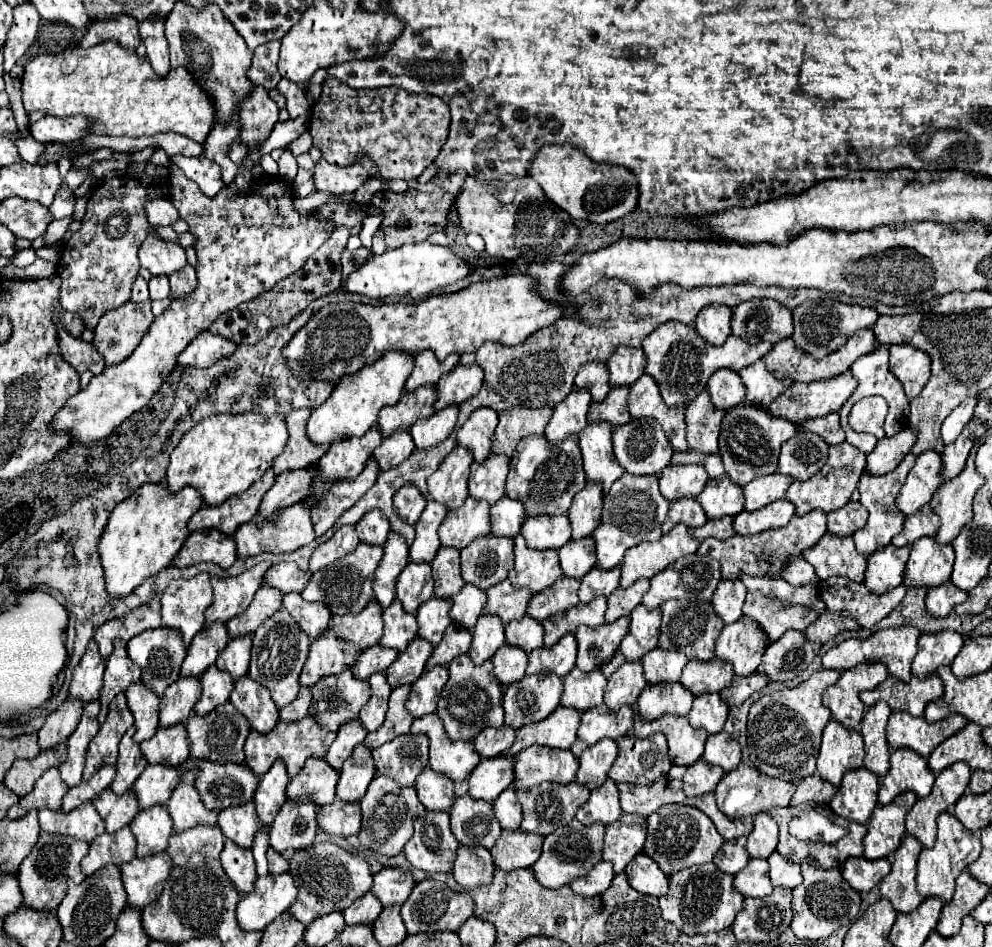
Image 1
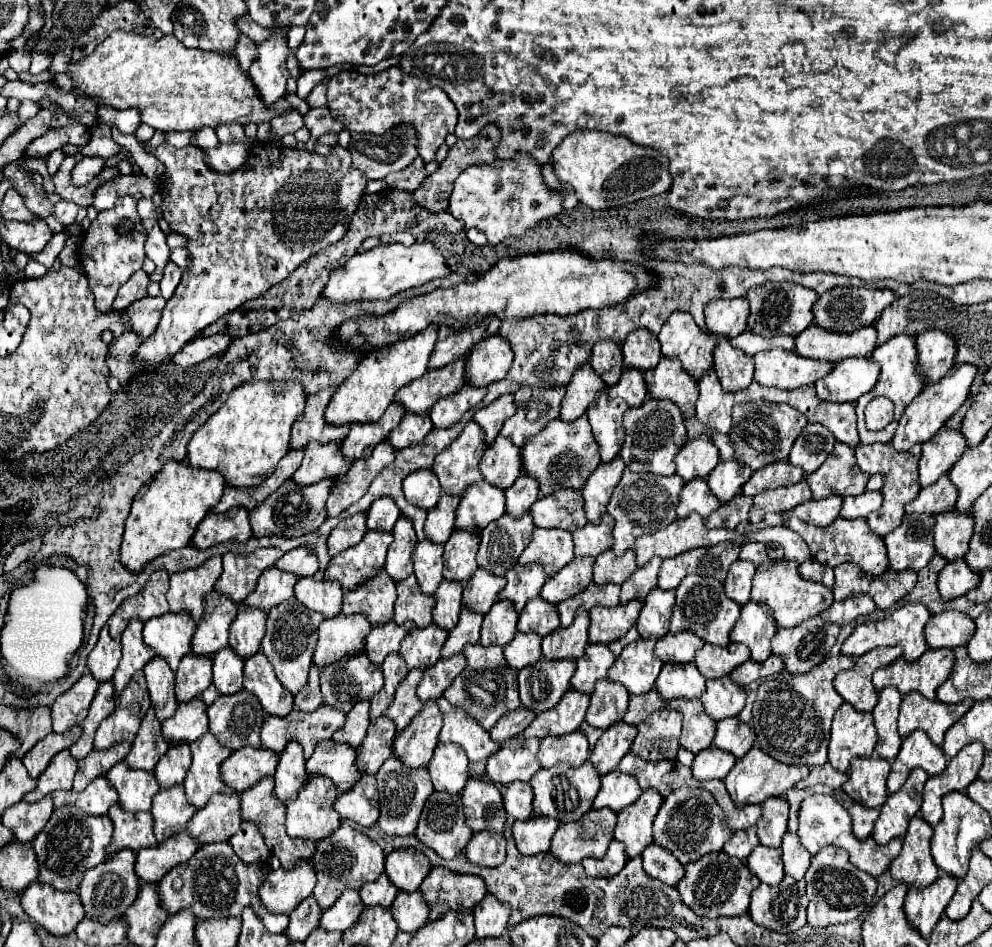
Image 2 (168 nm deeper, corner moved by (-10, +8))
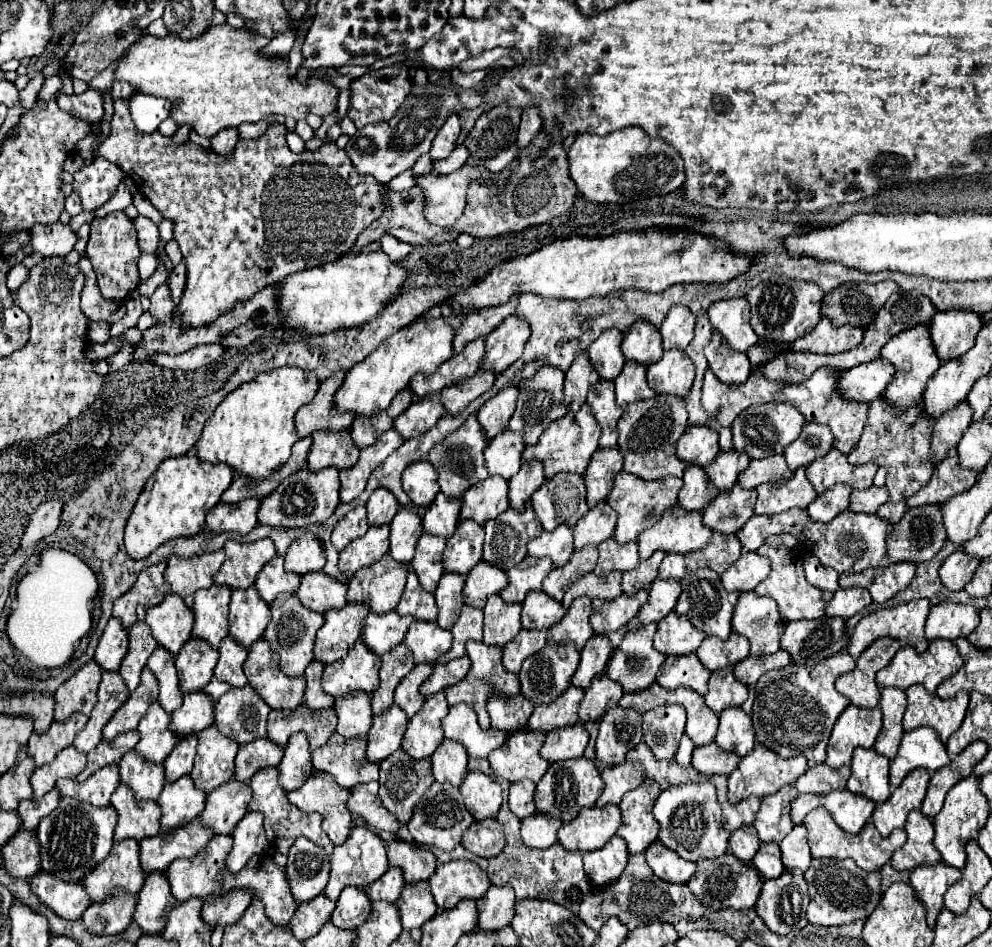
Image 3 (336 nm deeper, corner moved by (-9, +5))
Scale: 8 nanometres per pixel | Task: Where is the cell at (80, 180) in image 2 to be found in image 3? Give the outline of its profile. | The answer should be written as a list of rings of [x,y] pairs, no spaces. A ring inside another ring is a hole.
[[[114,99],[114,117],[112,117],[112,133],[110,137],[106,137],[106,141],[98,147],[98,157],[104,157],[108,161],[112,161],[114,165],[120,165],[120,169],[124,169],[126,175],[130,175],[134,179],[134,183],[138,185],[140,193],[144,193],[144,197],[148,197],[148,201],[168,219],[172,219],[176,223],[174,227],[174,239],[180,243],[184,261],[188,265],[188,283],[186,283],[186,291],[182,295],[180,305],[176,307],[176,313],[182,315],[182,323],[190,327],[200,327],[206,325],[210,321],[214,321],[218,315],[230,311],[234,307],[236,301],[246,301],[250,299],[254,293],[258,293],[260,289],[274,285],[276,281],[282,281],[282,277],[298,273],[298,271],[306,271],[306,269],[314,269],[318,265],[324,265],[328,261],[336,261],[338,257],[342,257],[346,251],[352,249],[352,245],[358,241],[358,235],[372,223],[376,221],[384,209],[386,209],[386,185],[376,183],[374,177],[356,173],[356,169],[352,169],[352,161],[348,161],[346,151],[338,149],[336,143],[324,143],[320,149],[316,151],[302,151],[302,153],[292,153],[288,143],[286,143],[286,127],[284,125],[270,125],[266,129],[266,133],[258,139],[242,139],[236,143],[234,155],[230,157],[220,157],[218,153],[214,153],[212,149],[204,149],[192,141],[186,141],[182,145],[174,143],[170,137],[164,137],[160,131],[156,133],[140,133],[134,125],[132,125],[132,117],[130,117],[130,109],[128,109],[128,101],[130,99]]]

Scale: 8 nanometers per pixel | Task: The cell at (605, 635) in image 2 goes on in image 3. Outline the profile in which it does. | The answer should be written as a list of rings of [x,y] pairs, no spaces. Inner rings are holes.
[[[640,589],[634,595],[620,595],[612,601],[604,601],[604,599],[592,599],[592,629],[598,635],[610,633],[620,629],[622,625],[626,625],[638,611],[640,607],[646,603],[648,599],[648,591]]]

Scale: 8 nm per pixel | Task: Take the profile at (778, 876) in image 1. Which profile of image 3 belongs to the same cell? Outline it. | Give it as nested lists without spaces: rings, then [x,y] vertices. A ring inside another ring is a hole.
[[[796,825],[780,841],[780,849],[782,849],[782,863],[786,869],[806,871],[810,867],[812,855],[810,855],[810,847],[808,847],[808,831],[804,829],[804,825]]]

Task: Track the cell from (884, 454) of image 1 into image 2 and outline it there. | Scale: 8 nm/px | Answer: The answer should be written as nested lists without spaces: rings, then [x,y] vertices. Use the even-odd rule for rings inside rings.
[[[963,364],[963,366],[955,366],[945,378],[941,378],[939,382],[927,384],[921,394],[907,406],[907,410],[903,412],[899,426],[895,430],[895,436],[891,440],[895,450],[909,450],[915,444],[923,444],[929,438],[933,438],[935,432],[939,432],[939,428],[947,422],[947,418],[965,402],[967,394],[969,394],[969,386],[975,378],[975,366],[971,364]]]

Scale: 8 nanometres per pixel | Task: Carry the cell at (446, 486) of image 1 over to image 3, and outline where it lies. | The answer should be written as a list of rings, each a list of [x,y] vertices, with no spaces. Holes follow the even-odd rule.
[[[470,415],[460,429],[456,429],[444,441],[436,443],[430,449],[428,461],[438,471],[438,485],[440,485],[440,491],[444,495],[448,495],[448,497],[462,497],[468,487],[472,487],[478,481],[488,477],[488,469],[486,469],[486,463],[484,463],[484,449],[486,449],[486,445],[488,445],[488,439],[486,439],[486,433],[484,433],[482,425],[478,423],[476,415]]]

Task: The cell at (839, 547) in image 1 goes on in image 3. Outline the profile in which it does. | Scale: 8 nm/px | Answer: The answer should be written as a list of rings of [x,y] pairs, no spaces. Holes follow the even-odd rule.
[[[788,509],[780,515],[750,517],[748,523],[736,535],[738,535],[742,547],[746,545],[746,551],[758,551],[758,547],[762,547],[770,535],[792,533],[798,541],[802,537],[804,547],[808,547],[808,551],[814,553],[824,567],[832,567],[838,573],[860,573],[868,567],[888,567],[890,565],[888,555],[886,555],[886,531],[888,531],[888,521],[884,521],[876,513],[866,515],[866,513],[844,511],[838,517],[834,517],[830,523],[814,523],[808,517],[806,509]]]

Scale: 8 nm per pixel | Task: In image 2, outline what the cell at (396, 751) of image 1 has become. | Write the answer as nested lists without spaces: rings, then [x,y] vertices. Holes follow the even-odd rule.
[[[427,702],[421,714],[417,714],[417,718],[413,718],[405,730],[397,732],[397,740],[393,744],[393,756],[409,768],[427,766],[437,746],[441,726],[443,716],[437,708],[437,702]]]

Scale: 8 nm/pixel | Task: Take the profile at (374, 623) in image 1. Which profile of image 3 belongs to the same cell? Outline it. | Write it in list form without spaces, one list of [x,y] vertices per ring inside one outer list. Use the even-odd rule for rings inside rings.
[[[386,553],[380,561],[370,567],[362,567],[354,573],[348,583],[348,601],[364,601],[374,613],[392,611],[406,585],[408,565],[392,561],[392,555]]]

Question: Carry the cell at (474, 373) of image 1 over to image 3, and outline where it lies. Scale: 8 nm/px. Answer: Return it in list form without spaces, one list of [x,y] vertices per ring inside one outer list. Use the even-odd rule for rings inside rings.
[[[506,317],[488,337],[486,337],[486,355],[482,361],[484,371],[502,373],[506,371],[524,351],[524,345],[530,337],[530,325],[518,317]]]

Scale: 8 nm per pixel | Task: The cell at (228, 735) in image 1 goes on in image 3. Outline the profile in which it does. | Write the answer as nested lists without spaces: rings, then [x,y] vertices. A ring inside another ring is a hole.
[[[250,685],[242,689],[232,687],[216,703],[216,727],[220,733],[244,745],[258,737],[266,737],[268,713],[270,707]]]

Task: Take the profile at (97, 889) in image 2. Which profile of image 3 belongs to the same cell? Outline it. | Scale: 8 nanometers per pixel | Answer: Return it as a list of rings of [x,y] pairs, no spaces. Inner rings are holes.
[[[120,841],[120,843],[114,843],[112,853],[108,853],[108,857],[100,865],[96,865],[96,869],[88,873],[88,877],[84,877],[84,885],[92,901],[104,901],[112,893],[110,889],[116,889],[116,887],[126,889],[132,895],[138,895],[138,891],[144,885],[144,879],[146,879],[146,873],[140,869],[138,841]]]

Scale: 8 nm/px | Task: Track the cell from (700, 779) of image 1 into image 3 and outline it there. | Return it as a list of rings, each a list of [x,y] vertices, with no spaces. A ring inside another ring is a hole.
[[[716,743],[696,747],[692,753],[692,767],[702,775],[730,775],[740,763],[736,753],[722,751]]]

